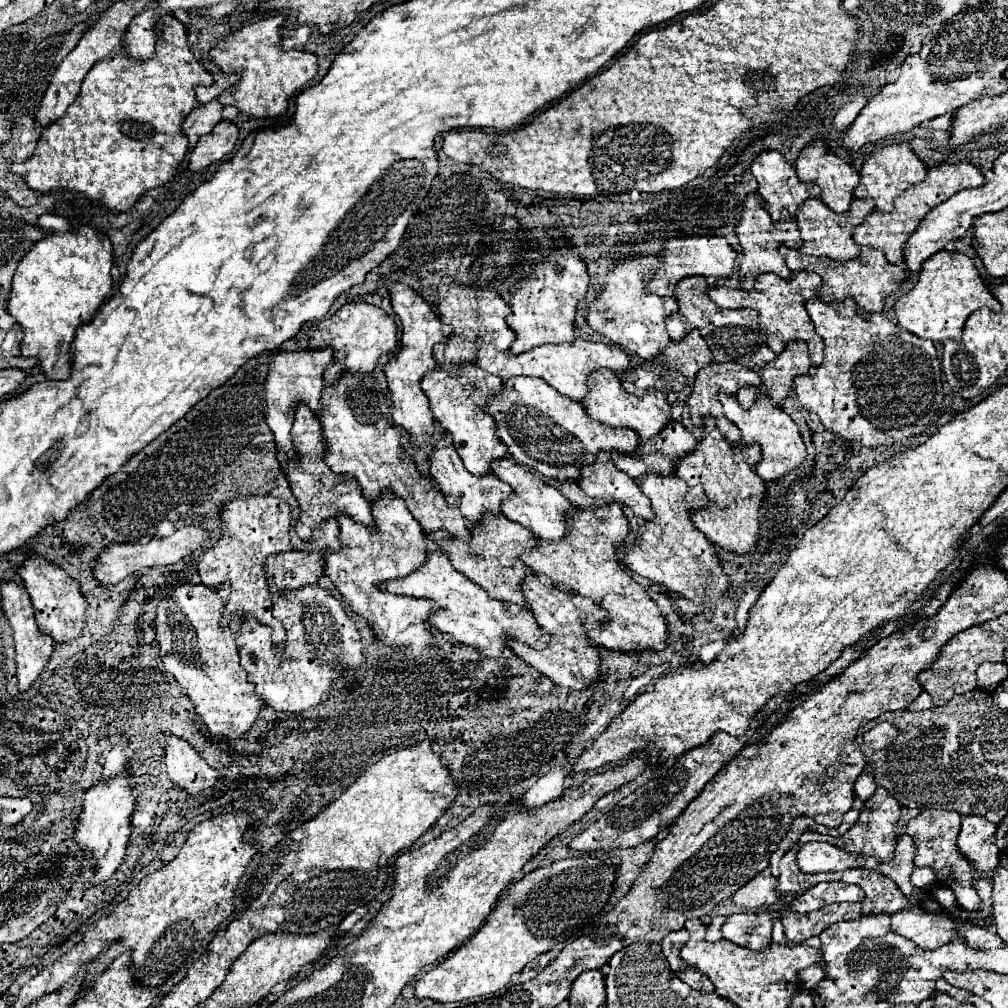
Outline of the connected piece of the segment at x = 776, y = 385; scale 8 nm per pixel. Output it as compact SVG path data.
M794 340L776 358L776 362L768 364L762 370L760 390L768 394L774 404L782 404L794 388L794 378L808 376L808 372L810 372L810 358L807 344L803 340Z

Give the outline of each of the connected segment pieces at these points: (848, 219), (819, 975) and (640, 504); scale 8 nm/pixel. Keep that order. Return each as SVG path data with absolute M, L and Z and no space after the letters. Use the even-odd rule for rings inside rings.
M806 200L804 206L800 206L796 222L800 228L800 236L804 240L804 246L800 248L802 254L808 256L826 256L830 260L836 262L846 262L852 258L858 258L860 248L856 246L852 232L856 230L856 226L860 226L860 222L864 222L864 218L874 210L874 202L872 200L854 200L852 202L852 210L846 214L834 214L832 210L828 210L828 206L824 206L824 202L820 200Z
M810 966L808 970L804 970L804 976L800 976L800 978L802 978L802 988L812 990L812 988L816 988L818 982L824 978L824 972L822 972L822 968L818 968L818 966Z
M600 452L592 466L580 470L580 476L578 484L590 498L628 506L642 520L652 520L652 516L656 516L640 486L612 464L610 454Z

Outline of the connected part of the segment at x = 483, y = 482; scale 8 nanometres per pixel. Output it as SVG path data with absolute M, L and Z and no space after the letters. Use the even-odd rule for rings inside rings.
M448 436L438 440L436 446L434 446L434 452L430 456L430 474L432 474L434 482L438 484L440 492L444 492L448 506L458 504L460 512L464 514L464 518L468 522L474 522L474 524L480 524L484 514L502 514L504 500L512 498L512 488L508 484L500 482L496 476L492 476L492 474L488 474L488 476L470 474L464 468L462 460L456 454L456 450L452 446L452 440Z

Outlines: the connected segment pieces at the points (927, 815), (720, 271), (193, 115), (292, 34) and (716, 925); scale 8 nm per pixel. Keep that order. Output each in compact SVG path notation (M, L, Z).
M924 810L914 820L908 822L906 832L912 836L916 844L916 866L930 866L936 870L938 882L954 890L956 900L966 910L976 910L980 906L980 896L976 896L976 888L972 886L972 866L960 858L960 850L956 850L956 838L960 832L962 816L948 810Z
M684 236L672 238L662 250L662 268L650 280L650 292L662 298L676 298L676 286L680 280L688 276L712 276L712 278L728 278L736 266L738 252L718 236Z
M212 100L212 102L206 102L204 106L194 108L188 114L182 128L184 128L184 134L190 140L190 150L196 146L198 136L204 136L204 134L212 132L212 128L222 120L222 108L224 106L220 104L220 100Z
M296 26L296 28L290 28L286 32L286 36L282 38L282 48L284 50L302 50L306 40L310 36L310 26Z
M714 917L711 923L707 926L705 939L710 942L721 940L723 938L721 929L725 921L726 917Z

